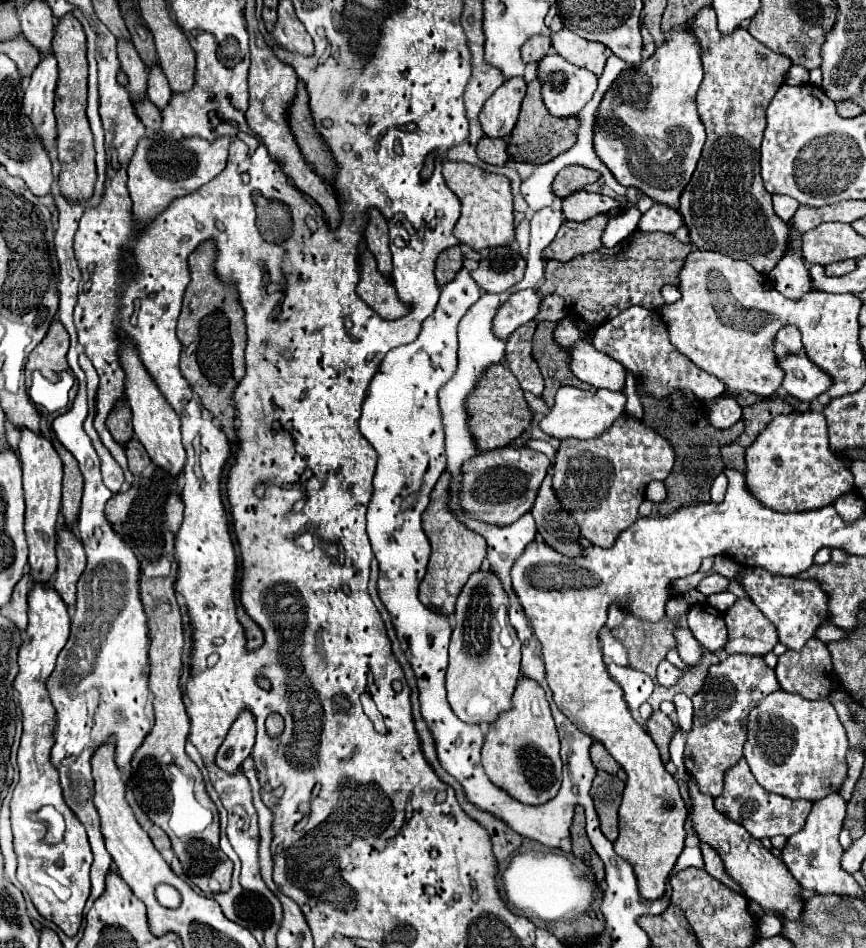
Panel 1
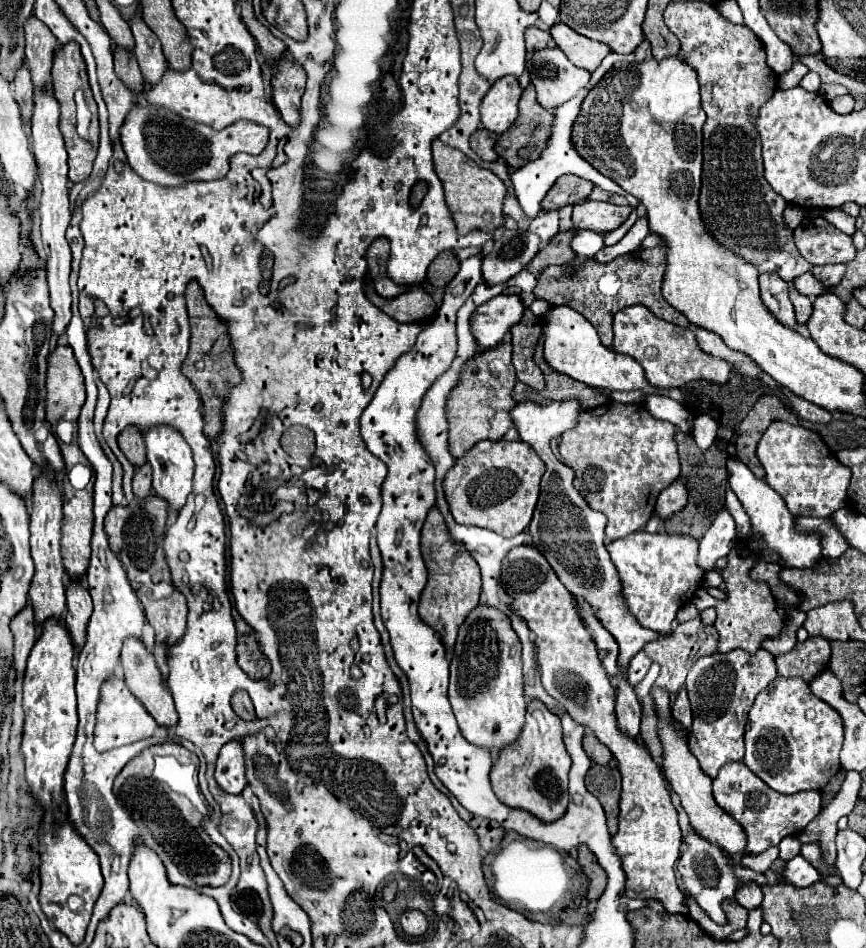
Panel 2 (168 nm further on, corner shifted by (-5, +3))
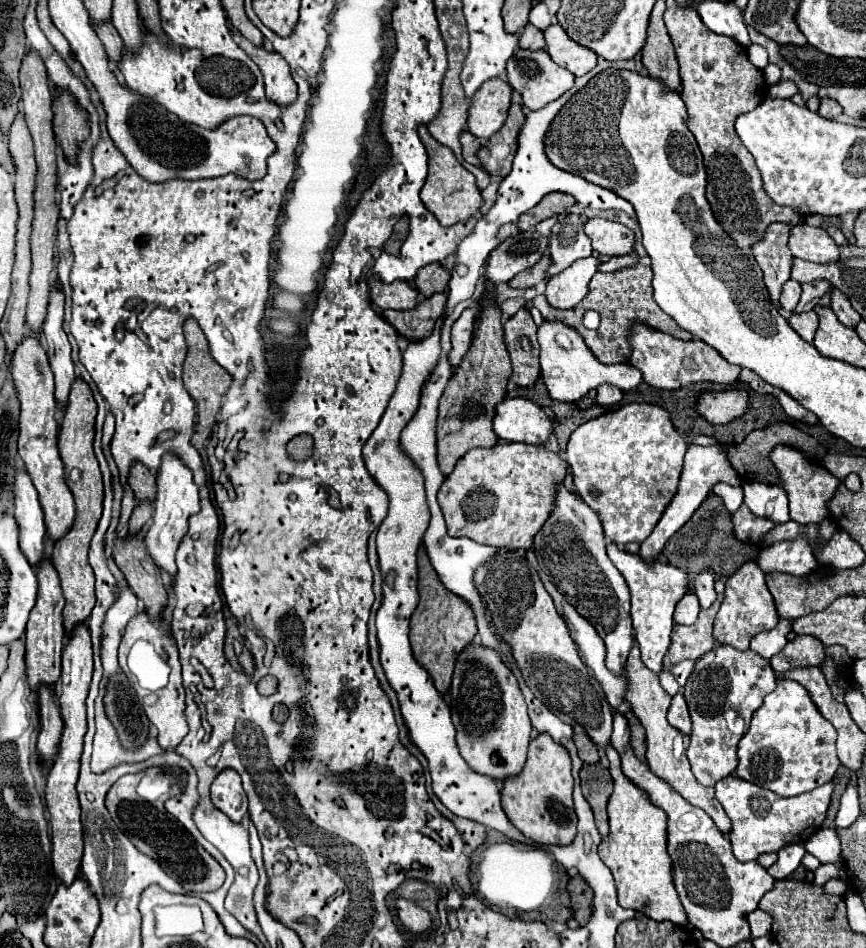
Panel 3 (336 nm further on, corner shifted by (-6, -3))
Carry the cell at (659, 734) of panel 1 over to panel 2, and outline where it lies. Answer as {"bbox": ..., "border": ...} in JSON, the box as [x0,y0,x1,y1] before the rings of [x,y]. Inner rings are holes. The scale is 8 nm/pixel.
{"bbox":[641,700,661,764],"border":[[[641,700],[643,704],[643,720],[641,720],[641,740],[649,748],[649,754],[657,764],[661,764],[661,740],[657,734],[657,712],[649,700]]]}

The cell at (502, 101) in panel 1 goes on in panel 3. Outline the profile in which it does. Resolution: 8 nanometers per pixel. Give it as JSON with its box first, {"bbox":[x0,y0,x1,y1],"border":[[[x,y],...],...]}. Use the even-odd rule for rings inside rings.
{"bbox":[468,80,512,142],"border":[[[486,80],[482,88],[472,96],[468,108],[468,130],[482,142],[486,142],[498,128],[502,128],[510,108],[512,88],[506,80]]]}

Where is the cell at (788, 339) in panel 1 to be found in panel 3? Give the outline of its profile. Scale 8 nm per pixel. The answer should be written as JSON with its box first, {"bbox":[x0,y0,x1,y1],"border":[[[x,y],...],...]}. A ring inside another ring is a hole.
{"bbox":[752,222,794,306],"border":[[[776,222],[766,228],[766,236],[762,236],[762,240],[758,240],[758,244],[754,244],[752,248],[752,256],[764,272],[764,284],[776,306],[784,282],[790,280],[794,262],[794,256],[788,248],[788,236],[790,226]]]}

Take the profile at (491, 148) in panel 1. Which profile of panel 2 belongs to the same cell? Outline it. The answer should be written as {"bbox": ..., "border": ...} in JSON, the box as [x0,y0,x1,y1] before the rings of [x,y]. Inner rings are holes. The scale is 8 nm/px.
{"bbox":[471,128,497,162],"border":[[[481,128],[477,130],[473,136],[471,136],[471,146],[473,146],[473,152],[485,160],[485,162],[495,162],[497,160],[497,152],[493,150],[493,146],[497,144],[497,134]]]}

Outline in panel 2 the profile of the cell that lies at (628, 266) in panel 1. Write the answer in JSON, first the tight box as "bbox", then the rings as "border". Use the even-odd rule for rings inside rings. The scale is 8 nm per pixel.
{"bbox":[535,246,689,346],"border":[[[655,246],[655,248],[641,248],[623,256],[613,258],[611,262],[597,262],[593,258],[581,260],[581,266],[575,268],[573,272],[565,272],[565,266],[547,266],[541,276],[539,284],[535,288],[535,296],[547,300],[549,304],[565,304],[579,314],[583,314],[599,332],[599,338],[605,346],[611,344],[613,340],[613,330],[611,322],[615,312],[633,306],[633,304],[643,304],[647,306],[655,316],[673,322],[677,326],[687,328],[689,320],[665,302],[661,294],[661,278],[665,272],[665,246]]]}

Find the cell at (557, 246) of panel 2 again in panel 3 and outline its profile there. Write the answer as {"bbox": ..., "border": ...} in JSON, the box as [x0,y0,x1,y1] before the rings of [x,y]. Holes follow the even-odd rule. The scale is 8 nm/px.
{"bbox":[508,256,550,288],"border":[[[542,256],[542,260],[538,260],[538,264],[534,264],[534,268],[528,268],[526,272],[520,272],[508,284],[512,288],[532,288],[532,286],[536,286],[538,282],[544,280],[548,266],[550,266],[550,258]]]}

